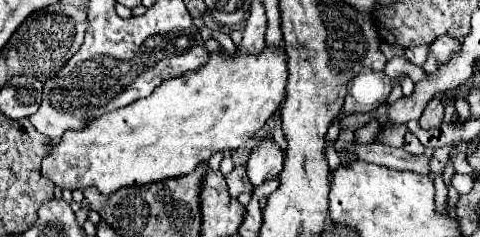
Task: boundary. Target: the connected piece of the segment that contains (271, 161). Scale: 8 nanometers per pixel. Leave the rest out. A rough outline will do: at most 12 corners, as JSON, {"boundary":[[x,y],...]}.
{"boundary":[[272,137],[258,139],[248,159],[254,187],[282,171],[284,155]]}

